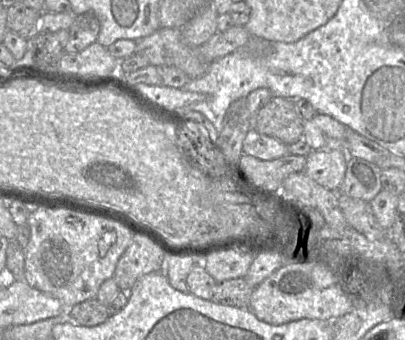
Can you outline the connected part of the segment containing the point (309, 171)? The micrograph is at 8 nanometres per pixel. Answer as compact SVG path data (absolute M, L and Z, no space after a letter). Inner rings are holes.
M312 150L306 156L303 172L319 185L338 191L343 182L348 154L339 150Z

